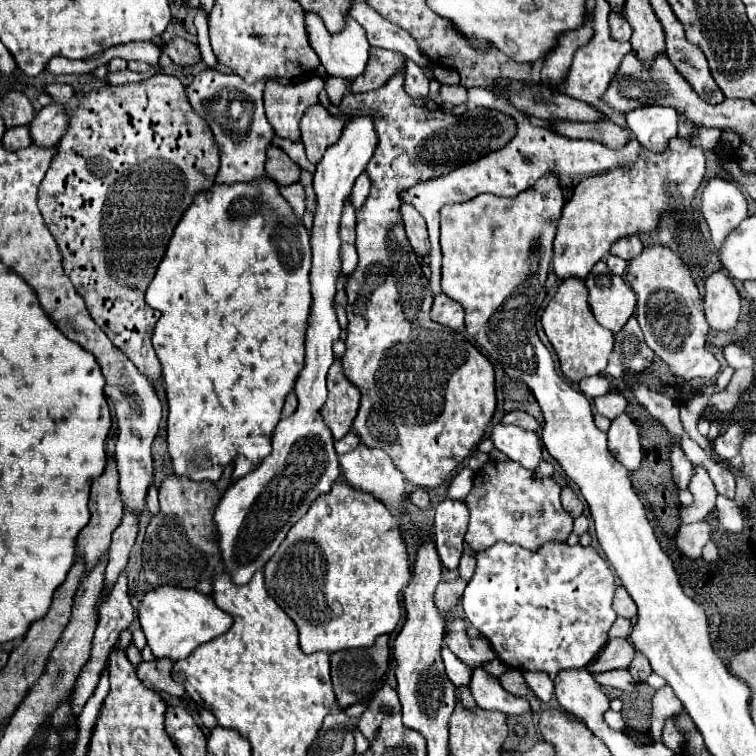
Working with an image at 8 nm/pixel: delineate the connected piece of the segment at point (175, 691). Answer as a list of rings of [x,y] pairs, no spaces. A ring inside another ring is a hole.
[[[155,659],[155,661],[143,661],[137,665],[137,677],[151,689],[169,693],[173,697],[183,697],[185,689],[171,679],[171,659]]]

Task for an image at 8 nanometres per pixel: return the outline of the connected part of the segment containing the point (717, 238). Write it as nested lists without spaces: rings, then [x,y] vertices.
[[[719,175],[711,177],[701,195],[701,211],[711,229],[711,239],[719,251],[727,235],[749,215],[741,189]]]

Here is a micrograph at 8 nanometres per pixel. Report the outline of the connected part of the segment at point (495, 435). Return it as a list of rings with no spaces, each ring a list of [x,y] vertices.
[[[495,425],[489,437],[499,451],[503,451],[511,461],[521,463],[529,471],[535,471],[543,459],[541,437],[533,431],[525,431],[515,425]]]

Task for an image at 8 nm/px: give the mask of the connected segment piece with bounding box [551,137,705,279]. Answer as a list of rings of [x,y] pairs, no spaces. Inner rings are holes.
[[[675,137],[665,153],[641,151],[637,163],[631,167],[617,167],[607,173],[581,179],[557,219],[551,259],[551,269],[557,279],[567,279],[571,275],[585,279],[593,265],[609,253],[617,239],[653,231],[665,211],[689,207],[703,183],[703,175],[703,149],[691,145],[685,137]]]

